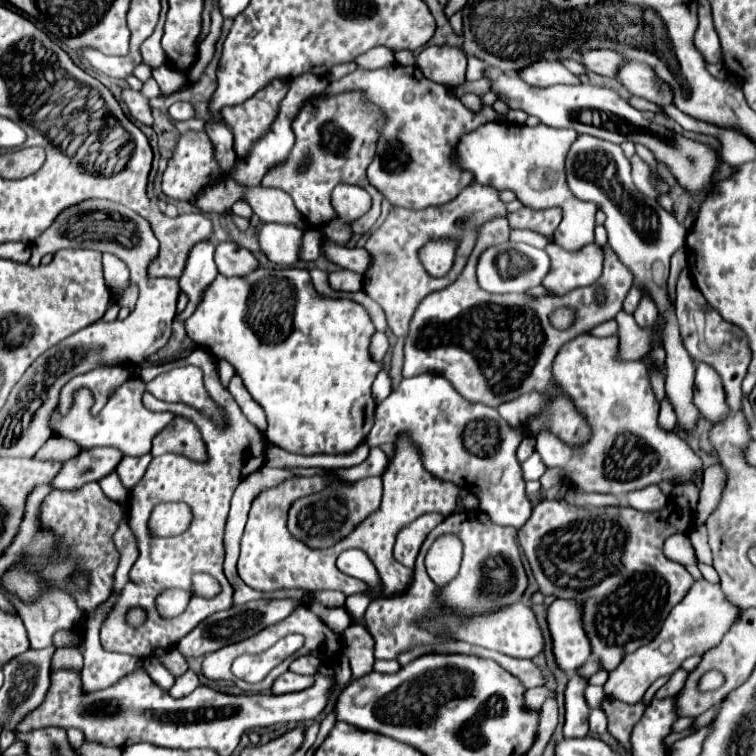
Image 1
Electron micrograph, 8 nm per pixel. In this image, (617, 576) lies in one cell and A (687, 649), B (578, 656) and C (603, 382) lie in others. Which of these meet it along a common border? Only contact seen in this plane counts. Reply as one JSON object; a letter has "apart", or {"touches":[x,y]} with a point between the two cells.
{"A":{"touches":[657,633]},"B":{"touches":[581,621]},"C":{"touches":[681,507]}}

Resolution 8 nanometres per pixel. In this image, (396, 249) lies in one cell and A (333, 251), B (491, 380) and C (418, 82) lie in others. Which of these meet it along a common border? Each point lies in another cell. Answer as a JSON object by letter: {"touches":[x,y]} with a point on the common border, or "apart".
{"A":{"touches":[370,255]},"B":{"touches":[458,274]},"C":{"touches":[432,206]}}

